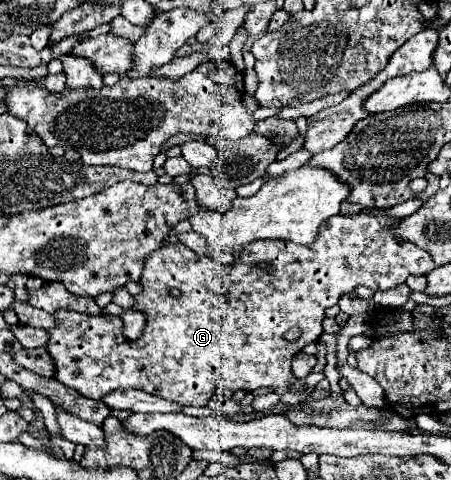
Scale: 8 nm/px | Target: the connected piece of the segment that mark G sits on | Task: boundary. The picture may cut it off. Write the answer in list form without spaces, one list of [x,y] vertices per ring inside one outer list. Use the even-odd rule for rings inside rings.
[[[335,215],[321,223],[317,239],[309,245],[287,243],[281,239],[259,239],[259,243],[251,243],[251,247],[247,247],[247,251],[243,251],[231,265],[223,265],[213,257],[199,257],[181,243],[161,247],[147,257],[147,267],[143,267],[143,279],[139,281],[143,293],[135,295],[135,309],[147,313],[143,337],[135,341],[125,339],[123,321],[117,315],[85,315],[63,309],[55,315],[59,325],[49,329],[51,339],[47,343],[47,351],[57,367],[55,379],[89,399],[101,399],[117,389],[141,389],[195,407],[207,405],[217,387],[231,391],[269,387],[273,393],[282,396],[289,392],[295,380],[291,370],[293,355],[321,337],[323,313],[327,307],[337,305],[341,295],[351,293],[357,285],[365,285],[373,291],[391,289],[405,283],[409,275],[427,275],[435,269],[423,249],[385,231],[387,225],[395,223],[399,223],[399,219],[381,215]],[[169,289],[179,289],[181,295],[171,297]],[[291,327],[299,327],[303,333],[295,343],[283,339],[283,333]]]

